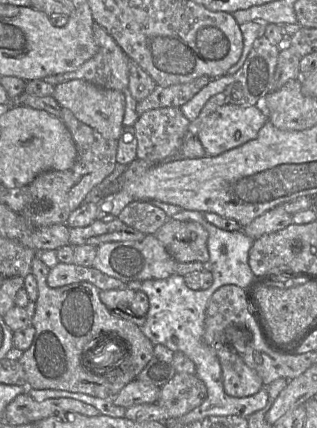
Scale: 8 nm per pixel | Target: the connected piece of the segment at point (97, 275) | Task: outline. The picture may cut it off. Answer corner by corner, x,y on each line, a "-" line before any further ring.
59,262
50,268
47,284
51,288
58,288
78,282
90,282
100,291
110,289
125,289
127,283
110,277
93,266
84,267
76,264
65,264

